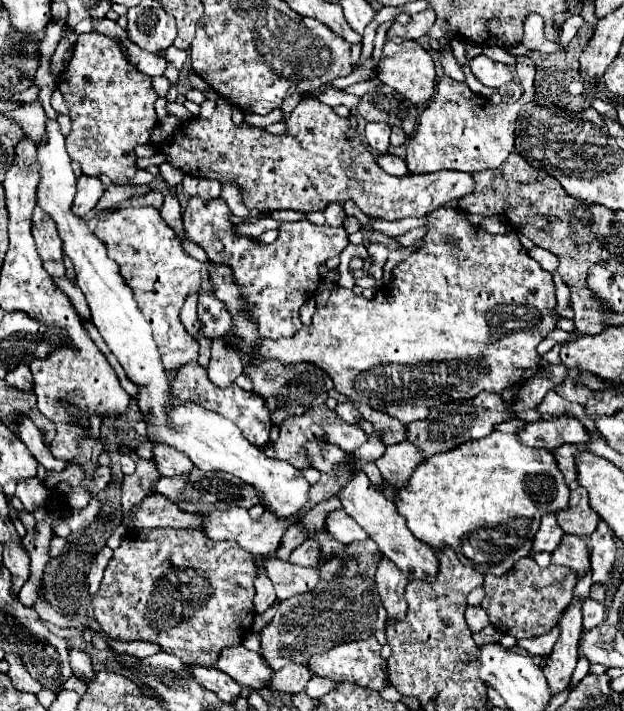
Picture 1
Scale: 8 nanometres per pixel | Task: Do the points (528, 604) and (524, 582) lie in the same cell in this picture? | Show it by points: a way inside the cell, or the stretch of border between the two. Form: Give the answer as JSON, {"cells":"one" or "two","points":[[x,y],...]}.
{"cells":"one","points":[[522,595]]}

